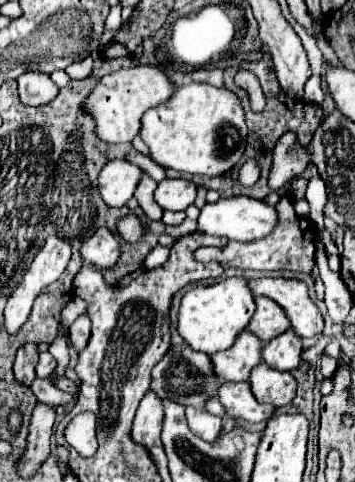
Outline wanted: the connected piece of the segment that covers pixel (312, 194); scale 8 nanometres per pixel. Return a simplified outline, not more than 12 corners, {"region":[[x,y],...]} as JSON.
{"region":[[321,176],[309,180],[309,218],[323,228],[327,188]]}

